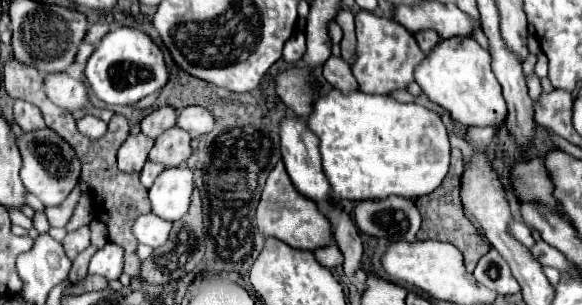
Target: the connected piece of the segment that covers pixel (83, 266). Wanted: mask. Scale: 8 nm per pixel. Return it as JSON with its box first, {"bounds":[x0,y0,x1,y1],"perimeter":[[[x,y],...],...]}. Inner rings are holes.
{"bounds":[68,246,96,284],"perimeter":[[[88,246],[88,248],[86,248],[86,250],[72,262],[72,268],[68,276],[71,284],[78,284],[78,282],[86,276],[86,272],[88,272],[88,262],[90,262],[90,258],[92,258],[94,252],[96,252],[94,246]]]}

